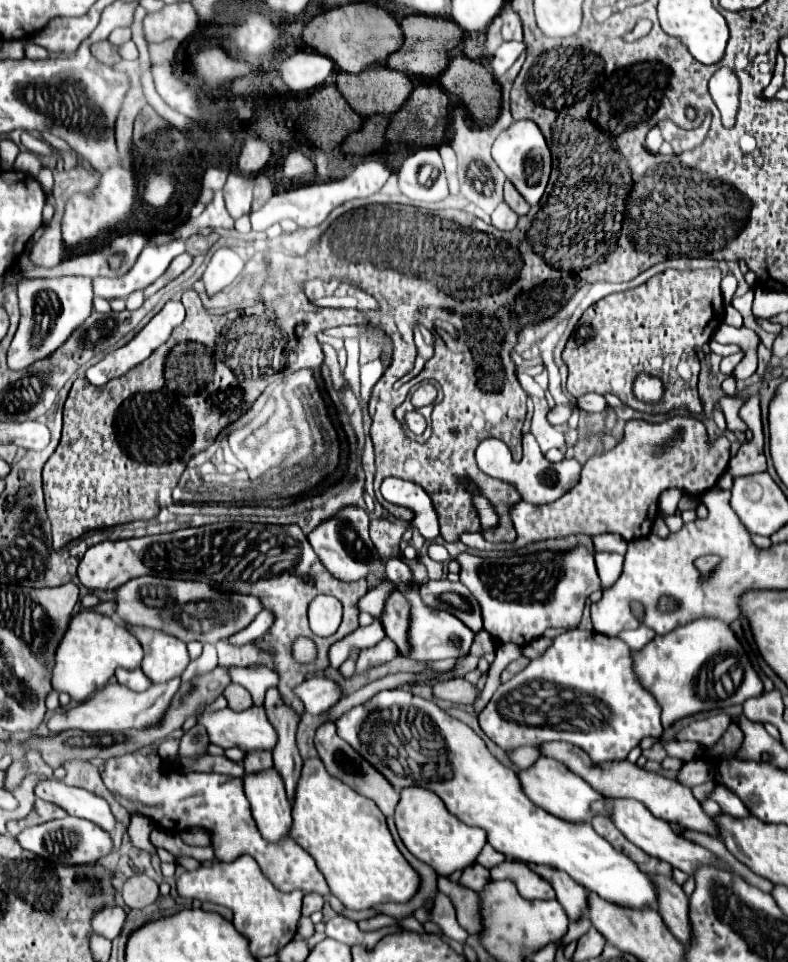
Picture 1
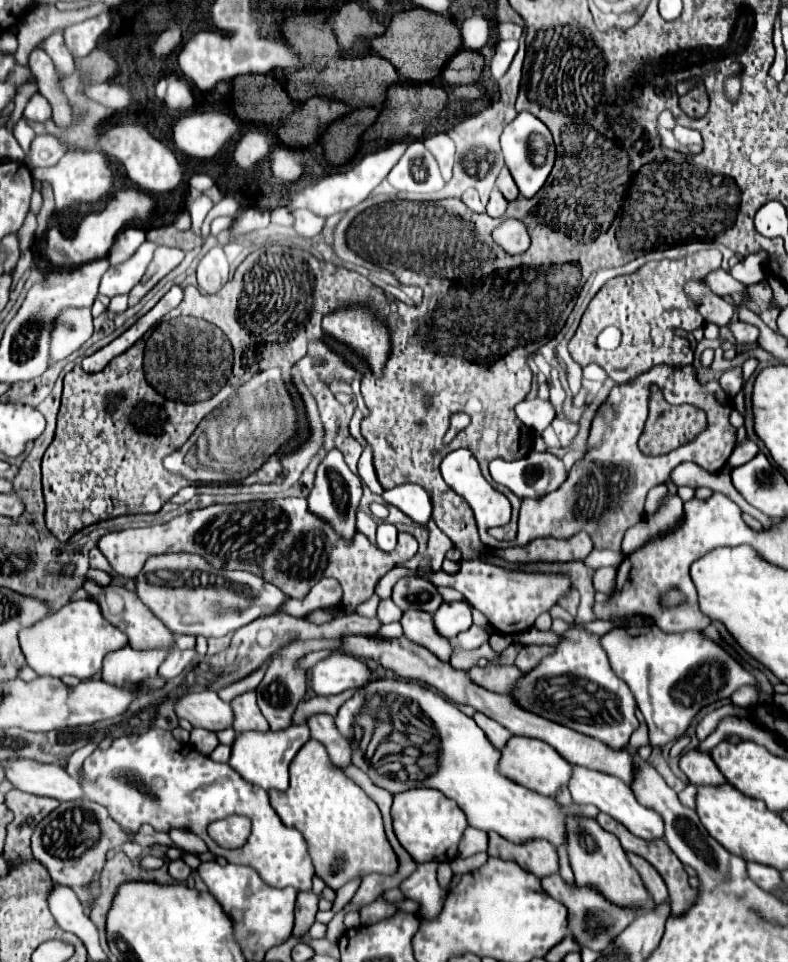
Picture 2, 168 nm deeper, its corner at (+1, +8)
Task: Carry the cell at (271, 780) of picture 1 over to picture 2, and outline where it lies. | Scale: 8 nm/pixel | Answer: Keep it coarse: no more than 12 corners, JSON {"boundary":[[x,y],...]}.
{"boundary":[[307,724],[239,732],[229,766],[265,790],[289,788]]}

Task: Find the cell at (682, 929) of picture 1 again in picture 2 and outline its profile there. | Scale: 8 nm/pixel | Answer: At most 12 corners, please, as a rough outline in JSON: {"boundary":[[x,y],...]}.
{"boundary":[[627,852],[631,866],[641,874],[655,904],[669,892],[661,874],[645,858]]}

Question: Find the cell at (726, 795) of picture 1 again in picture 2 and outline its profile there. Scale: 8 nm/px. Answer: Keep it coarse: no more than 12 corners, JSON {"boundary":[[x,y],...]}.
{"boundary":[[699,748],[679,758],[693,786],[725,784],[711,756]]}

